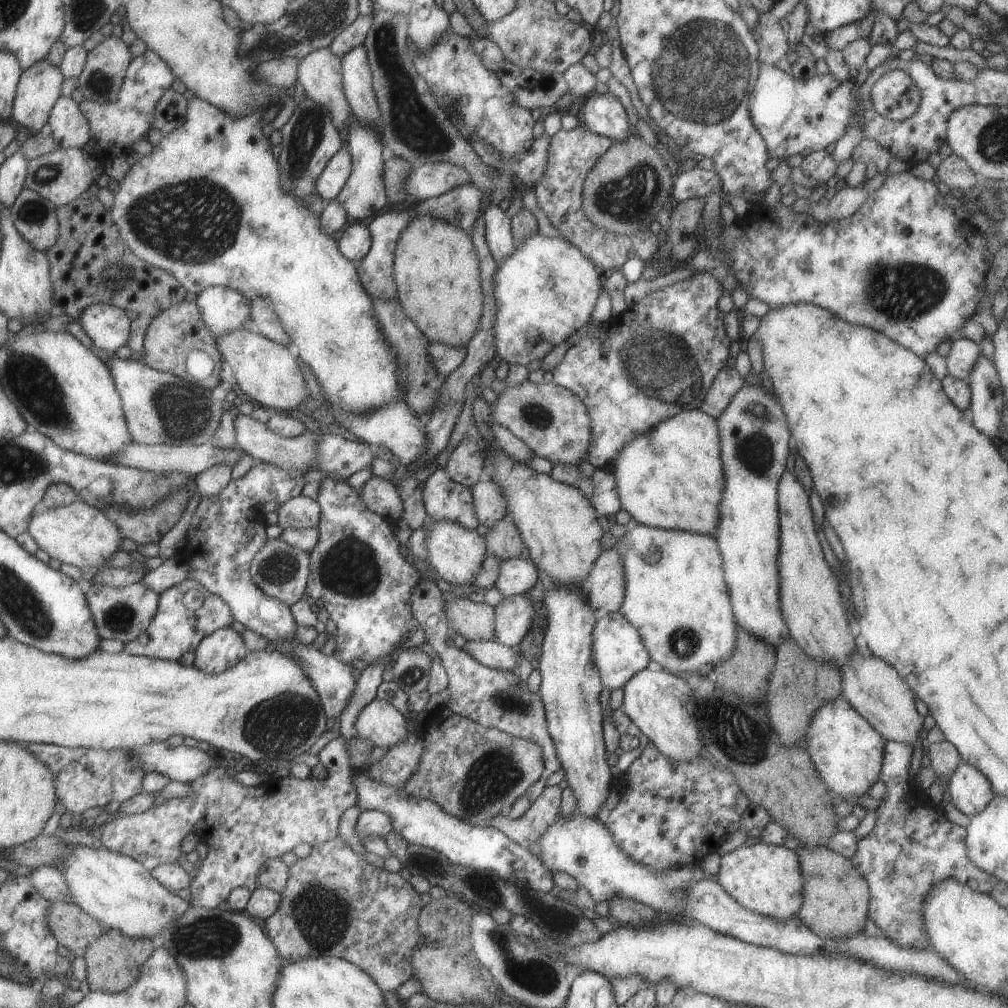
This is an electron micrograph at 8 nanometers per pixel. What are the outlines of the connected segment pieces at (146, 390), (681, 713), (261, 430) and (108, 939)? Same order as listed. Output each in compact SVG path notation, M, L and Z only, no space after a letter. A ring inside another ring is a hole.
M109 353L104 365L107 366L119 394L125 426L133 443L203 445L208 443L217 430L224 410L222 402L213 398L212 390L192 386L173 374L155 371L143 362L121 360Z
M647 668L639 670L636 674L633 674L623 687L623 702L620 709L629 718L630 722L633 722L634 726L651 742L665 758L669 760L681 760L681 762L689 762L693 758L699 758L699 756L708 757L705 754L705 744L701 742L701 734L699 734L699 728L697 724L699 720L697 718L697 704L693 704L693 694L691 694L691 686L689 682L683 680L683 675L677 676L668 671L651 672Z
M237 415L233 419L233 430L235 430L235 444L243 452L251 456L253 462L267 462L282 470L291 470L293 468L293 470L301 470L301 472L309 471L309 466L311 466L311 462L315 458L315 452L317 452L316 434L304 431L297 437L281 437L271 432L266 424L260 424L249 415Z
M106 928L99 938L89 942L82 957L89 989L107 993L125 990L137 980L141 964L153 953L155 945L156 941L149 938L130 938L121 934L119 930Z

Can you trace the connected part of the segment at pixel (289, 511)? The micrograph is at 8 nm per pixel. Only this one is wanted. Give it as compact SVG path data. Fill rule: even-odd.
M300 494L281 503L277 508L277 525L281 529L301 529L318 527L319 504Z

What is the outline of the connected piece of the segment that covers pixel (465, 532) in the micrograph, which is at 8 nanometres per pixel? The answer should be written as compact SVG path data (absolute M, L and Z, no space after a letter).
M428 517L425 521L425 548L428 558L427 564L435 571L439 579L443 579L450 585L471 585L473 578L479 574L479 568L485 559L485 539L474 530L463 528L457 522L447 520L435 520Z

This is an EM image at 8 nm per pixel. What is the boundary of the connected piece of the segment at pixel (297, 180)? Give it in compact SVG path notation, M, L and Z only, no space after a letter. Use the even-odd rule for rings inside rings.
M305 96L303 101L295 106L293 114L289 116L289 120L280 131L281 152L277 160L281 190L285 190L285 194L293 194L293 198L299 198L309 212L320 216L325 208L325 202L315 192L315 180L323 172L329 158L343 147L343 135L331 124L329 112L326 112L321 104L317 104L309 96Z

